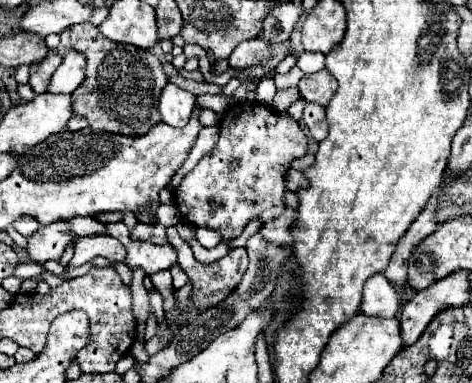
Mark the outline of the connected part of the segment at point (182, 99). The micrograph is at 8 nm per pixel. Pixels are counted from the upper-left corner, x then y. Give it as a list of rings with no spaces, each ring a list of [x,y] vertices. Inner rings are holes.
[[[168,82],[166,88],[160,94],[160,114],[162,120],[174,128],[182,128],[186,126],[186,122],[190,120],[190,114],[196,106],[196,96],[178,88],[176,84]]]

